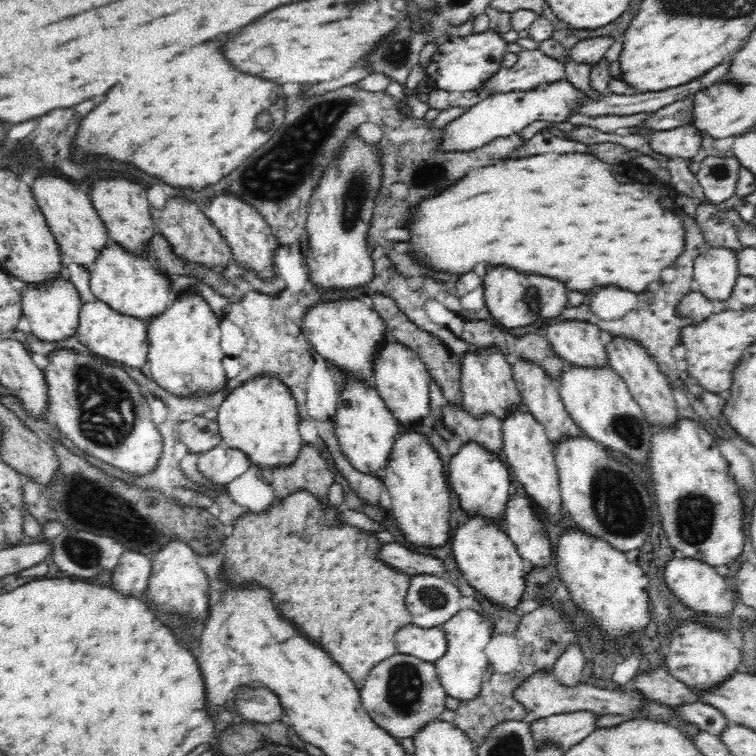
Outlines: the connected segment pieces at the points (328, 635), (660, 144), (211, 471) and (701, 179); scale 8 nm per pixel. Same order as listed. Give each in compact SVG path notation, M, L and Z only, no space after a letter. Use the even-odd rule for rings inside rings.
M297 489L296 492L289 493L287 497L280 498L278 504L273 504L265 511L254 513L247 510L233 522L234 528L232 534L223 539L224 559L222 563L226 566L228 578L230 578L232 582L256 580L256 582L260 582L260 586L270 588L272 594L274 594L274 602L276 602L276 606L280 608L282 616L288 618L288 620L296 620L296 624L300 624L300 628L304 628L304 634L316 636L316 640L320 640L320 644L324 644L324 648L328 648L328 652L332 652L332 658L352 676L352 681L360 686L378 662L382 662L382 660L386 660L397 653L395 641L396 632L401 628L407 627L408 624L412 624L411 612L408 611L406 603L408 588L411 586L411 575L396 570L395 566L394 570L392 570L386 562L378 560L378 552L380 552L380 548L382 548L382 542L380 542L378 538L372 538L368 532L362 532L362 530L358 530L356 526L338 524L334 518L328 520L328 518L324 518L322 512L326 512L326 506L318 500L315 493L308 491L308 489Z
M684 125L678 128L654 131L646 135L650 149L668 156L668 158L691 159L702 148L702 133L694 125Z
M220 444L198 456L197 469L213 484L226 486L253 467L244 451Z
M732 154L707 156L698 165L696 178L710 204L728 200L736 192L736 182L742 165Z

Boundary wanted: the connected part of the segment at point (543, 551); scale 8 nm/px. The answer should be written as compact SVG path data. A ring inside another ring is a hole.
M516 494L505 504L503 516L507 533L511 536L516 550L524 558L528 568L544 567L552 560L552 546L548 540L548 532L546 532L542 518L536 514L537 510L532 508L532 503L530 498Z

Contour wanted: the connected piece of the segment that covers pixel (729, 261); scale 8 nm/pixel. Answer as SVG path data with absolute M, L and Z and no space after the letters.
M708 247L694 260L695 289L709 299L725 303L734 291L738 272L737 251L729 248Z

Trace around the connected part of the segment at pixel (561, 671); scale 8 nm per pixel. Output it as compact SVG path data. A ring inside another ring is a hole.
M570 643L555 662L553 675L564 685L577 685L580 676L587 673L589 657L580 643Z

